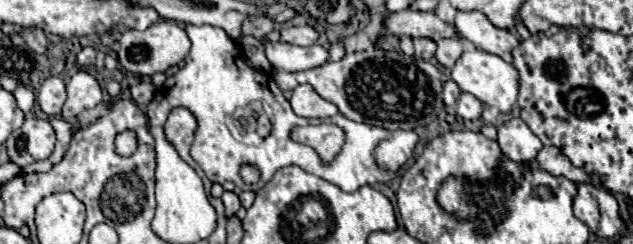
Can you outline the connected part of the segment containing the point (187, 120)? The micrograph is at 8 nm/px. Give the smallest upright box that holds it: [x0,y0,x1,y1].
[166,108,200,170]

